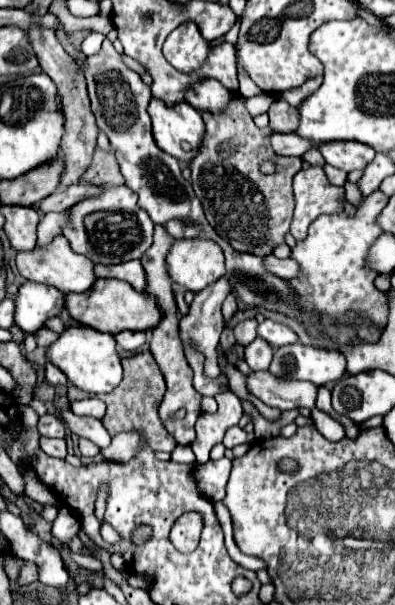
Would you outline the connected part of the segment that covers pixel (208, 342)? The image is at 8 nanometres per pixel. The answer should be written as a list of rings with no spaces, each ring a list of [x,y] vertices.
[[[224,276],[220,282],[208,286],[204,294],[196,294],[190,304],[190,314],[180,320],[180,338],[182,342],[192,342],[205,356],[204,372],[211,379],[220,375],[221,370],[216,362],[216,344],[224,330],[222,302],[230,294],[228,282]]]

